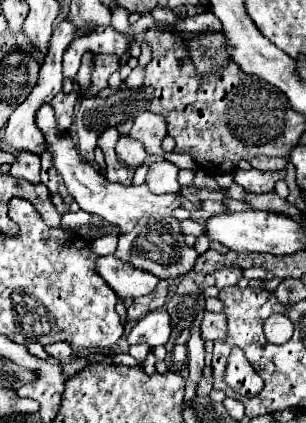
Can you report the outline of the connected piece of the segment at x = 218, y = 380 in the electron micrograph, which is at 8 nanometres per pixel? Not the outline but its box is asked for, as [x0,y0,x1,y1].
[212,358,237,398]

